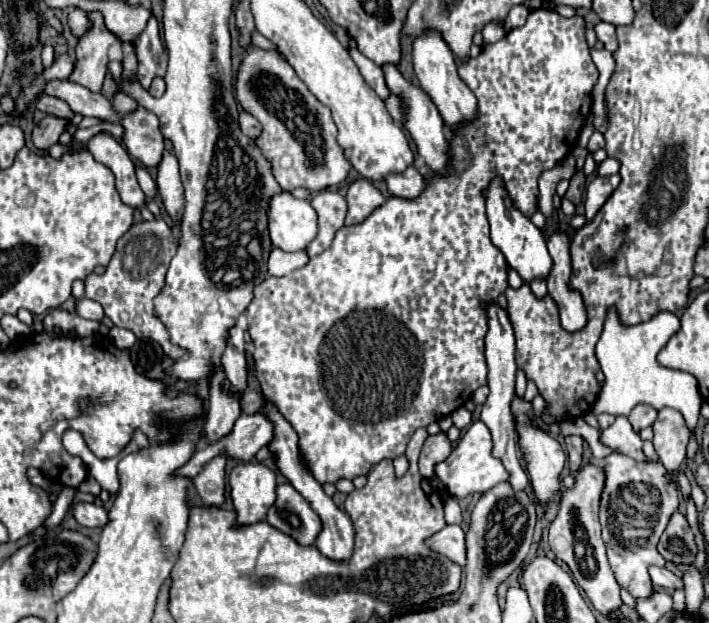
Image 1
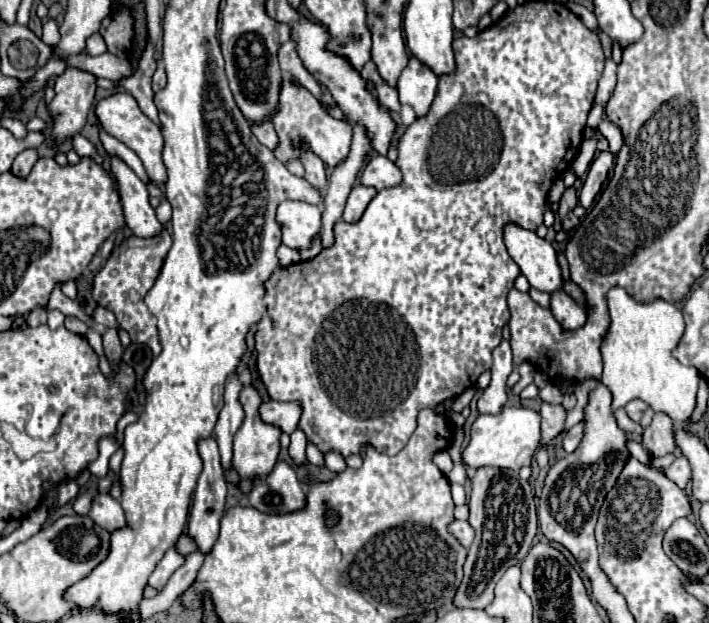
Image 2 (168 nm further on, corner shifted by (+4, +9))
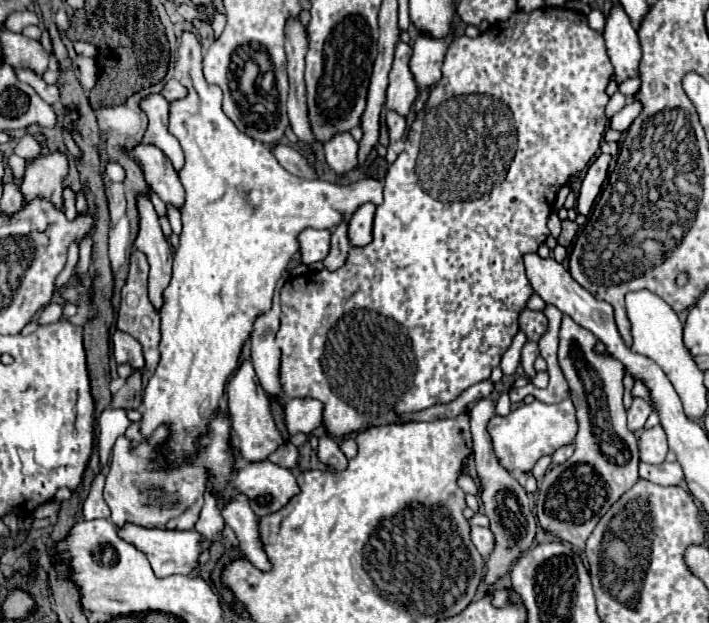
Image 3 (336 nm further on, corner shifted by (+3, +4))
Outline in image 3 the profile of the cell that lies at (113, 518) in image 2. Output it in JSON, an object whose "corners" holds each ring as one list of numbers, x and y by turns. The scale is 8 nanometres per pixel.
{"corners":[[127,523,123,529,119,529,119,535,129,541,131,545,135,545,139,551,147,553,149,563,155,571,157,577,167,577,167,575,189,575,195,567,197,567,197,559,201,557,201,553,209,551,213,541,205,539,201,533,197,531,165,531,165,529,147,529,147,527,139,527,139,525,131,525]]}

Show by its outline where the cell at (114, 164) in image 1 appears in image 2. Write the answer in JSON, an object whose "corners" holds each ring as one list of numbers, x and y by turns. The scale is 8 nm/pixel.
{"corners":[[110,154,110,170,118,182,120,200,124,206,126,226,142,238,156,236,162,230,162,224,158,222,154,208,148,202,148,190,146,184,134,174,134,170,116,154]]}

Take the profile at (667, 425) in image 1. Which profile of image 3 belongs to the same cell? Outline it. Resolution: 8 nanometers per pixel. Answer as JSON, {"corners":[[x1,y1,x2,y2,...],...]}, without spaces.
{"corners":[[661,425,653,429,645,429,639,437,639,451,641,451,641,461,659,465,665,461,667,455,667,437]]}

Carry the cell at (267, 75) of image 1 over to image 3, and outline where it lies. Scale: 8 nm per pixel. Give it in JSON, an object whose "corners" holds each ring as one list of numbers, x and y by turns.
{"corners":[[351,133,335,135,329,143,323,145,323,151,329,167,337,175,347,175,359,167,359,159,357,159,359,143,351,137]]}

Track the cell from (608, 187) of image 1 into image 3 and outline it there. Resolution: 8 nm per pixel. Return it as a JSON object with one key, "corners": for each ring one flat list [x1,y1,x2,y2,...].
{"corners":[[601,153,587,169,583,181,581,181,581,189,579,189,579,197,577,197,577,211,581,215,587,215,595,203,595,197,601,193,601,185,607,179,607,169,611,163,611,155]]}

